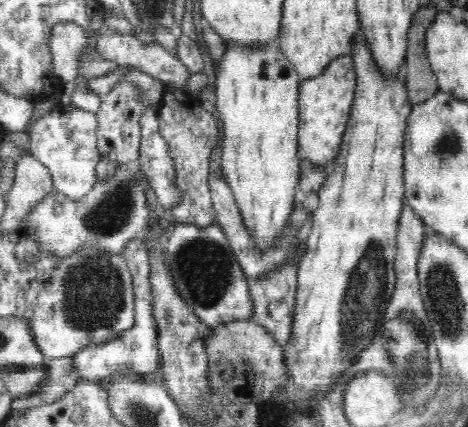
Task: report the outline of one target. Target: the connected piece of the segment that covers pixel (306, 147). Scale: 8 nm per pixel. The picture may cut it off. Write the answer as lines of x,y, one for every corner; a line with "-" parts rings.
342,55
332,60
322,74
300,82
298,144
312,164
330,167
336,158
353,103
356,77
353,58

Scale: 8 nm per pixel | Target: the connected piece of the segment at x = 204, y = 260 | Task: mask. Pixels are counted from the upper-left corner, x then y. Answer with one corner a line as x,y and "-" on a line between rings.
171,222
164,243
166,263
176,291
202,323
220,328
234,320
252,321
248,278
218,224
200,228
194,224

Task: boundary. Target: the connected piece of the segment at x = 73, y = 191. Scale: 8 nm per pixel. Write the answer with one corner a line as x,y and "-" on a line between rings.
80,108
64,116
50,116
48,122
29,122
25,131
30,138
30,154
47,166
53,188
68,200
80,200
97,182
96,165
100,163
97,149
97,118
95,113

